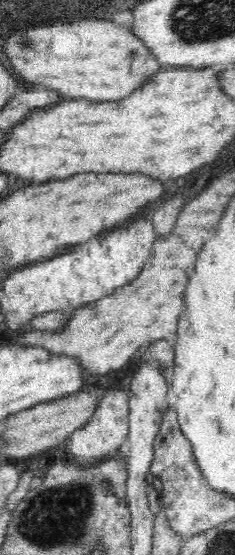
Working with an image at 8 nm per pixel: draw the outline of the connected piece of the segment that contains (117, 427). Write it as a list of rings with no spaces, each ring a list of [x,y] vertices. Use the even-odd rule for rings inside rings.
[[[124,391],[106,392],[101,400],[96,414],[85,427],[69,436],[65,447],[68,454],[74,458],[74,464],[90,466],[104,462],[114,456],[118,448],[126,442],[129,433],[129,395]]]

